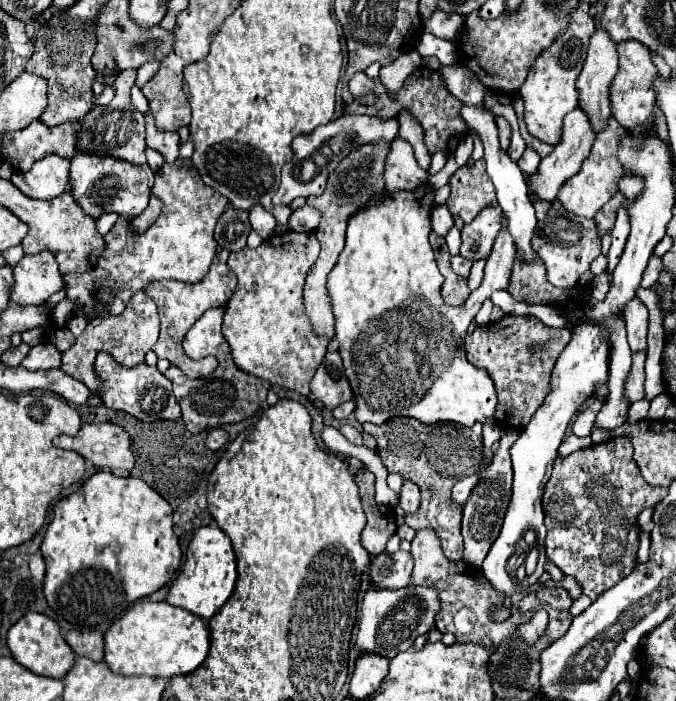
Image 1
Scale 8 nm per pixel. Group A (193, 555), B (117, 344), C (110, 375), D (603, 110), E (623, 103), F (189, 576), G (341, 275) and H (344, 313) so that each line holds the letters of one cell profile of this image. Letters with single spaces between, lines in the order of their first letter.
A F
B
C
D
E
G H

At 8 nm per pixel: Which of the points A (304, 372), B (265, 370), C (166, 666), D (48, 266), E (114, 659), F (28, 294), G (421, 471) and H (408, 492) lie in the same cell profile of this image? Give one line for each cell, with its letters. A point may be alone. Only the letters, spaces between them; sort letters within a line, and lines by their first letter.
A B
C E
D F
G
H

